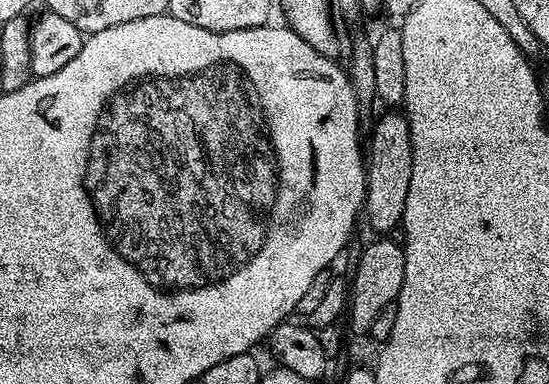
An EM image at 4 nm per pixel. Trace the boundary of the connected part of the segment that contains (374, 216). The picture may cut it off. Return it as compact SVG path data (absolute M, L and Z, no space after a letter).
M385 111L381 118L373 125L373 134L367 137L367 168L365 170L365 208L364 220L369 220L369 225L374 229L374 234L389 235L394 228L400 226L403 219L403 211L407 207L407 190L411 187L411 155L413 144L411 143L411 127L408 116L401 111Z

